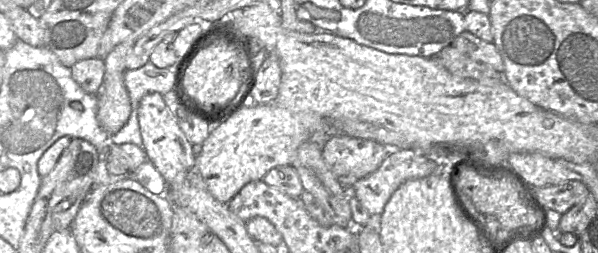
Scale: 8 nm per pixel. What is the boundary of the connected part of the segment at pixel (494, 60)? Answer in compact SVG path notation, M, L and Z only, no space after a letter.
M465 30L450 45L471 59L489 64L504 73L504 61L494 42L485 41Z

